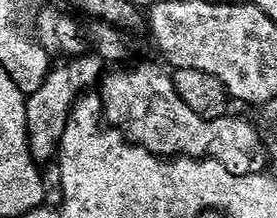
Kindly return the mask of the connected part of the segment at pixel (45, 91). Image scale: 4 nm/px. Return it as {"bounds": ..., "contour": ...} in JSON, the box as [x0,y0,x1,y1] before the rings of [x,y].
{"bounds":[27,55,104,166],"contour":[[[76,55],[68,64],[56,63],[45,78],[44,85],[32,96],[27,97],[27,137],[29,150],[36,164],[46,166],[60,155],[65,130],[71,121],[71,111],[80,95],[91,90],[104,71],[103,60],[99,56]]]}

